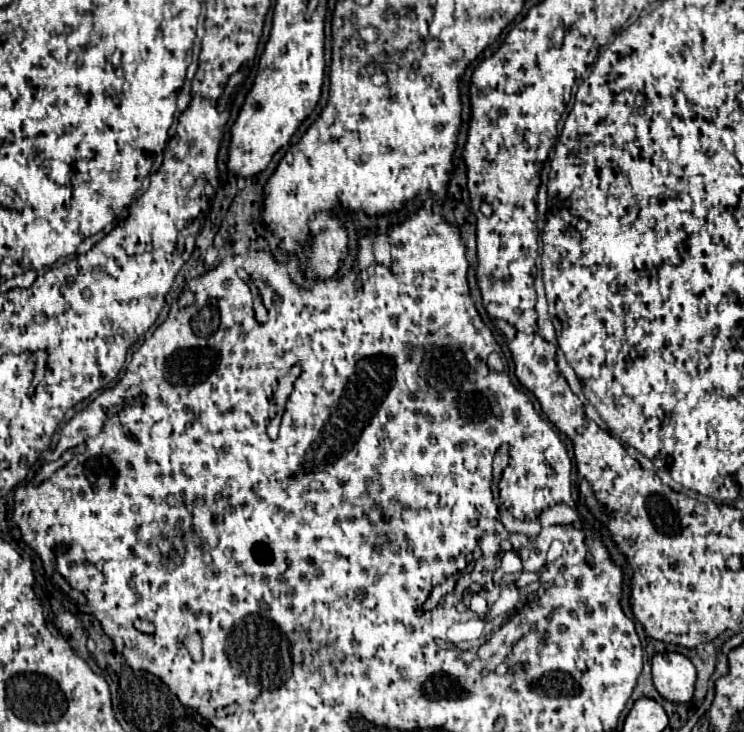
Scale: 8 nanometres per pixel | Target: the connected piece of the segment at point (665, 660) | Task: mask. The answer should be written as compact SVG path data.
M678 652L656 654L652 658L652 678L656 690L668 702L672 704L692 702L696 668L686 656Z

